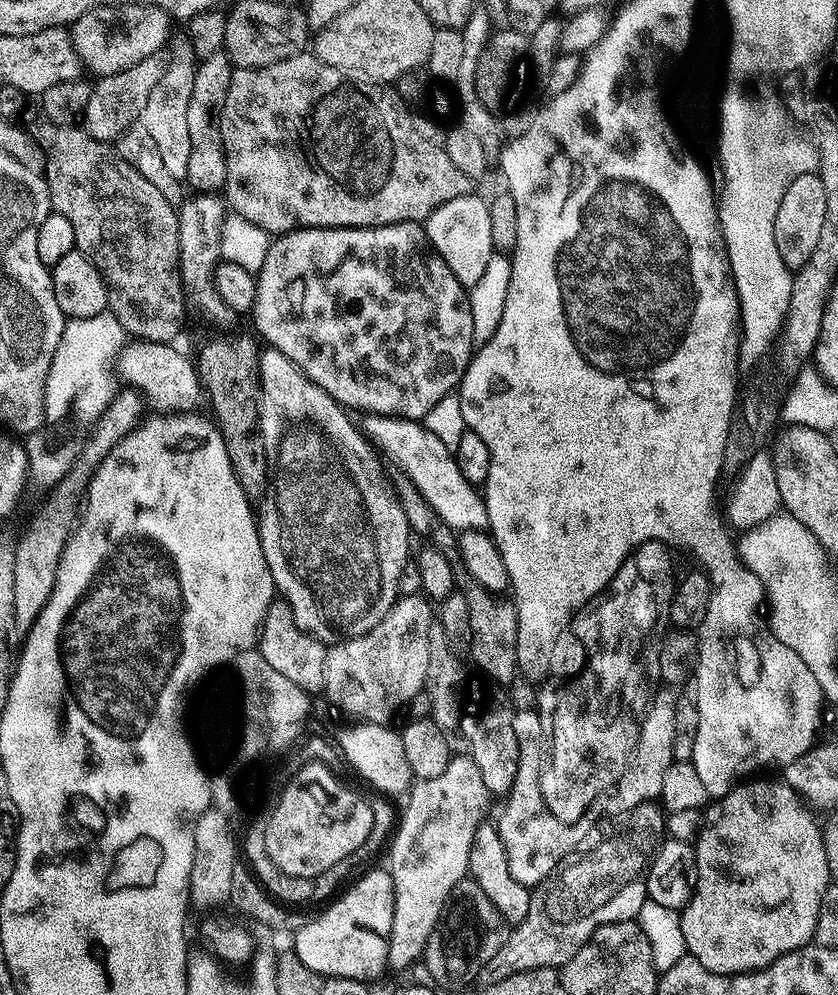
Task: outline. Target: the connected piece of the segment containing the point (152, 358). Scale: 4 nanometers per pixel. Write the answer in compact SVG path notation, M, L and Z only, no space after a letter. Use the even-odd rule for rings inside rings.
M145 343L123 353L118 366L124 370L127 382L133 389L139 389L160 414L190 414L194 406L203 401L204 392L196 373L195 363L188 360L172 344Z

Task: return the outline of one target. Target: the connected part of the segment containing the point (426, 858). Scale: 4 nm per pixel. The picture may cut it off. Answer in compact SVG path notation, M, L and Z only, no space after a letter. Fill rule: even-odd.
M460 754L453 755L451 762L446 766L446 770L442 770L442 774L438 774L438 778L416 780L411 785L406 797L408 797L408 805L405 806L404 817L400 820L400 829L397 830L396 837L392 840L392 853L388 856L389 865L387 864L387 867L392 873L392 881L394 882L394 916L392 925L390 926L390 938L388 939L387 967L396 972L402 971L403 968L405 970L411 969L423 957L426 942L438 922L438 914L442 914L442 906L446 902L450 890L454 890L454 886L458 886L458 882L468 876L470 845L472 845L477 826L485 819L484 811L488 808L488 800L490 801L490 793L486 790L486 784L482 782L482 774L478 774L478 766L474 766L471 755L468 754L464 754L464 756L460 756Z

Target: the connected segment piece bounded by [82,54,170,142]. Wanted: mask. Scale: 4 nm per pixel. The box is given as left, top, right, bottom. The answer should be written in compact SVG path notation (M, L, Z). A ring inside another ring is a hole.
M157 54L142 58L142 62L118 74L99 77L91 85L92 93L82 113L84 131L105 142L119 141L120 137L139 121L142 110L146 110L146 102L150 102L150 94L154 94L160 87L160 79L168 71L169 63L169 57Z

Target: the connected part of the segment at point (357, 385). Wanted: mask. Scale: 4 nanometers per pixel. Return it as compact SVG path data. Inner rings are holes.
M423 223L384 224L381 228L297 227L296 231L277 235L269 243L266 262L262 262L262 270L256 276L256 301L250 319L256 323L257 330L268 339L267 343L271 347L286 354L286 358L294 361L319 388L326 390L326 394L334 397L343 407L421 421L437 402L459 385L472 358L474 324L468 294L469 289L460 285L458 278L454 278L452 268L446 266L435 247L429 244L428 233L424 231Z

